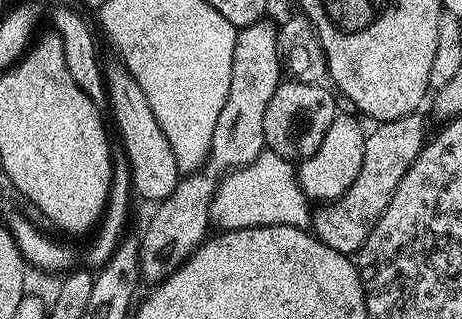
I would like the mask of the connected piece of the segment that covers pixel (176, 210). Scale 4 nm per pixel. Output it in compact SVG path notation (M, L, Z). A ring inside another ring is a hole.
M260 22L248 28L238 29L233 46L233 74L229 78L229 94L225 98L225 106L221 106L221 114L217 114L217 126L213 126L211 151L207 153L205 163L198 170L184 175L180 179L171 196L158 203L147 224L147 229L141 232L141 270L144 281L158 282L169 274L176 272L190 258L199 245L208 239L207 227L212 227L211 205L214 204L219 188L219 176L226 177L242 168L250 166L259 156L264 155L265 142L265 106L269 106L269 98L277 90L281 82L281 65L276 52L277 30L269 30L269 22Z

